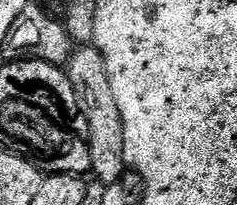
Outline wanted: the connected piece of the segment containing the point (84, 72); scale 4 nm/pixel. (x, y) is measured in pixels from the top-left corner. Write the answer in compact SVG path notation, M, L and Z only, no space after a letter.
M80 46L68 59L66 71L70 78L70 86L74 86L79 115L88 123L86 139L92 163L91 175L101 180L105 186L119 184L126 171L124 127L122 114L118 114L118 102L114 102L114 90L110 90L110 74L106 74L106 62L94 46Z

